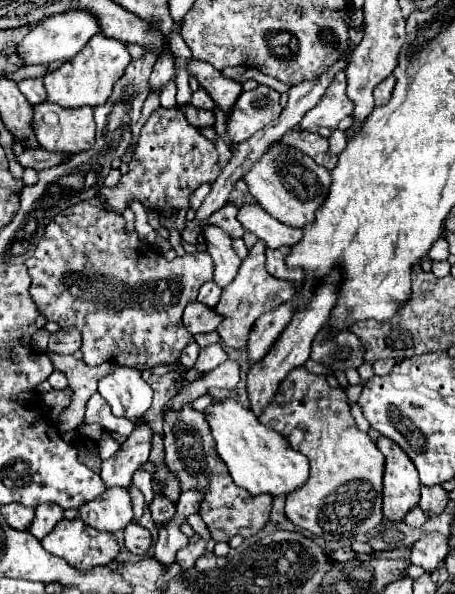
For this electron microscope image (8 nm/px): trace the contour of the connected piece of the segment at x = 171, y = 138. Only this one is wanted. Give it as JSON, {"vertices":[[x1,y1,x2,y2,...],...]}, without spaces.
{"vertices":[[160,107,142,127,140,139,136,143,136,153,130,161,128,173,120,179,120,187,104,187,98,197,104,199,110,207,114,207,114,211,122,211,124,207,128,207,130,199,138,199,160,213,174,211,180,207,188,209,188,195,202,183,214,183,220,171,222,169,218,165,218,151,214,143,200,135,196,127,186,123,178,107]]}

